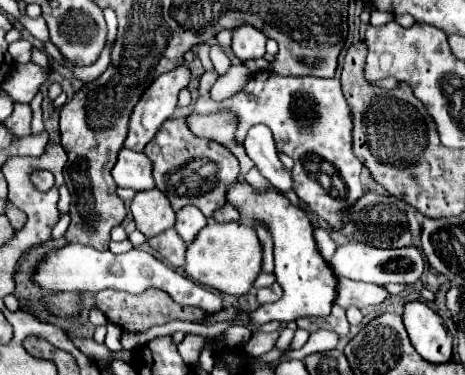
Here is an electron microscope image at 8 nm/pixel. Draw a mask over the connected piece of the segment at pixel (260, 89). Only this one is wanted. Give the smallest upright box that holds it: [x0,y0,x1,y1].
[196,70,362,228]

